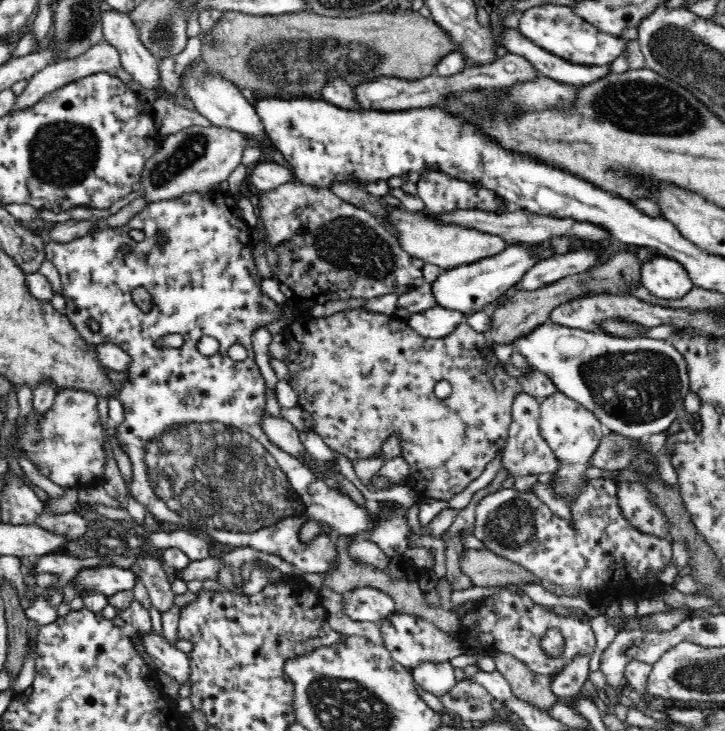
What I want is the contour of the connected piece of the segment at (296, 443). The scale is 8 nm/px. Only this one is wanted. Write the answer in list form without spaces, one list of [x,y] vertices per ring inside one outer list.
[[[266,414],[263,424],[266,434],[272,439],[274,444],[280,445],[286,452],[293,453],[300,459],[305,452],[300,436],[301,431],[291,422],[281,417],[271,417]]]

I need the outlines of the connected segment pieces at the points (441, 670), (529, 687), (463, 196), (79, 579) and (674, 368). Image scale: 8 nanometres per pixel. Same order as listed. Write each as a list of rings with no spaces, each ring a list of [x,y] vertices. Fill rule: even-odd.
[[[446,661],[440,664],[424,663],[412,672],[414,681],[422,690],[432,693],[443,701],[458,684],[454,671],[450,661]]]
[[[495,648],[490,651],[495,660],[497,672],[504,674],[514,695],[522,701],[535,704],[538,708],[550,708],[557,704],[559,699],[554,694],[552,686],[562,669],[554,673],[536,673],[517,656],[509,652],[502,652]]]
[[[438,173],[422,175],[417,187],[426,208],[434,212],[457,209],[486,211],[495,208],[495,198],[498,198],[494,192],[472,188],[468,183]]]
[[[104,563],[80,570],[69,584],[74,587],[74,595],[78,598],[92,592],[109,597],[118,591],[132,589],[135,576],[130,568]]]
[[[549,322],[516,341],[515,348],[527,358],[532,368],[548,376],[560,392],[589,408],[607,431],[624,437],[647,438],[668,431],[680,408],[684,408],[684,398],[691,391],[689,360],[670,340],[662,338],[622,337],[605,331],[582,331]]]

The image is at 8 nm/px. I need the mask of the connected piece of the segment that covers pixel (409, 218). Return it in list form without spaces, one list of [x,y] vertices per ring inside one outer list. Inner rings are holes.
[[[393,209],[393,219],[397,224],[399,232],[399,240],[401,240],[402,248],[404,248],[411,256],[417,257],[426,262],[436,264],[444,270],[460,267],[462,264],[471,264],[480,259],[489,256],[495,256],[504,252],[509,245],[506,240],[497,235],[488,235],[477,232],[476,230],[467,230],[460,226],[439,226],[433,224],[425,218],[419,218],[412,212],[405,209]]]

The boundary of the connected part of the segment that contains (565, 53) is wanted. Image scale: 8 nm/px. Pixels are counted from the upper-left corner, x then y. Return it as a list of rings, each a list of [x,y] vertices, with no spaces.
[[[549,4],[528,8],[522,13],[518,31],[544,50],[580,64],[612,62],[620,55],[623,44],[623,39],[602,32],[593,24],[576,16],[566,5]]]

